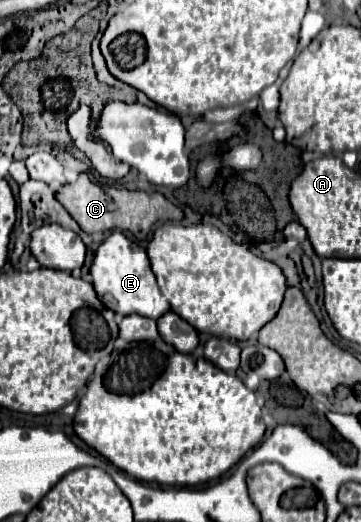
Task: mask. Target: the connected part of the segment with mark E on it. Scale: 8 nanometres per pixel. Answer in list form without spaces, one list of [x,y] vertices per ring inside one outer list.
[[[112,231],[96,249],[90,265],[90,277],[98,299],[118,315],[136,313],[142,317],[158,319],[162,317],[162,313],[170,311],[170,303],[156,285],[156,277],[150,269],[146,249],[130,241],[122,231]]]

